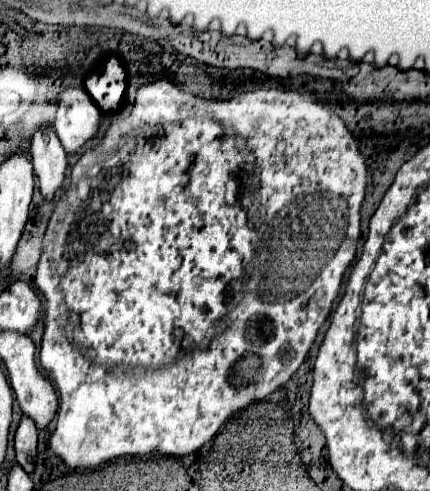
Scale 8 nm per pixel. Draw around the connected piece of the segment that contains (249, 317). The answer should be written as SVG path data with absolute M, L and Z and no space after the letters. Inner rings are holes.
M154 81L154 83L138 89L136 103L134 103L134 117L144 121L144 123L140 123L142 127L144 125L160 125L162 121L174 121L174 117L178 117L178 109L184 109L188 115L208 115L210 119L208 117L188 117L182 121L182 125L170 125L160 139L150 141L146 145L128 141L102 163L82 157L72 171L74 173L72 187L64 195L60 195L58 209L54 211L48 231L44 235L43 253L34 278L39 293L48 302L48 310L44 313L46 325L44 341L42 341L40 349L40 365L54 379L54 387L60 397L58 425L50 437L50 449L72 469L98 467L100 463L110 461L120 455L122 457L128 457L128 455L142 457L142 455L160 451L164 455L182 457L188 453L196 453L206 441L210 441L216 435L216 431L234 413L246 409L254 401L268 397L296 373L296 369L302 365L308 349L312 347L320 325L330 315L332 303L342 287L342 275L356 255L356 241L360 237L360 207L362 207L364 189L366 189L364 159L358 153L358 145L356 145L354 137L350 135L350 131L346 129L346 125L342 123L342 119L338 119L326 105L316 103L312 93L278 91L278 89L260 89L258 87L254 91L242 93L230 101L202 101L202 99L182 93L178 87L174 87L168 81ZM259 247L262 247L262 253L258 253L258 257L252 261L252 257L256 255L256 248ZM102 249L106 251L104 257L98 255ZM246 261L252 261L252 265L246 265L246 269L244 269L244 287L242 287L244 297L230 311L230 317L226 317L226 333L222 333L222 337L218 337L218 341L214 341L214 345L202 347L206 341L216 337L214 325L218 329L218 323L228 313L232 299L240 297L242 265ZM246 355L258 357L262 375L258 381L246 383L244 387L240 387L240 385L230 383L230 377L232 377L236 363ZM108 363L118 365L118 369L122 369L122 371L132 371L132 369L146 371L146 379L118 381L118 373L114 373L114 369L102 369L102 365L108 365Z

